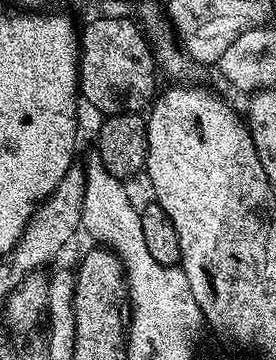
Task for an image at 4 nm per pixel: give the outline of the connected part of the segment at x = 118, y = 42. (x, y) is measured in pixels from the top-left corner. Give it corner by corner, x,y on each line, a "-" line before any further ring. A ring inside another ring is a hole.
88,22
79,31
80,36
80,80
78,83
78,94
81,99
84,98
96,110
101,110
101,115
107,116
110,114
140,114
147,111
151,107
157,93
158,85
156,86
156,74
158,75
158,63
154,57
153,47
150,45
149,39
146,37
145,31
139,25
131,26
128,22
116,22
113,26
99,26
96,22

